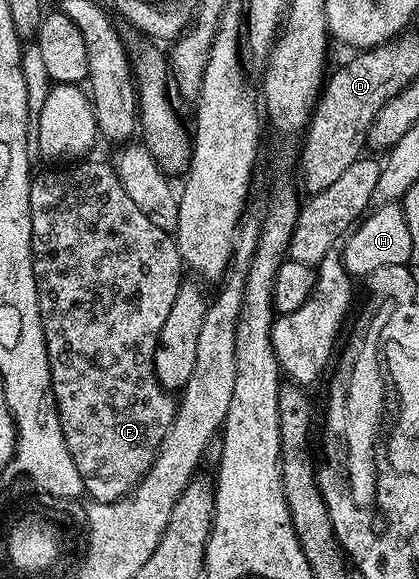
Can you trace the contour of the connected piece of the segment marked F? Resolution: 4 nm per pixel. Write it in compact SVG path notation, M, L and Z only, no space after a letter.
M78 161L67 171L46 171L43 175L35 174L30 180L30 216L32 217L32 261L34 274L38 277L38 300L40 301L40 317L44 329L44 341L48 349L50 376L54 386L54 400L58 403L58 416L64 433L64 441L68 445L68 453L72 453L72 461L76 461L76 469L82 478L83 492L95 503L114 503L118 499L129 496L138 486L138 482L148 473L154 463L159 442L164 432L174 420L176 399L169 391L165 391L156 377L154 354L160 337L160 329L164 329L164 321L172 309L172 301L176 301L176 289L184 281L184 264L174 236L164 229L158 229L144 217L140 209L118 180L117 173L109 162L90 163Z

